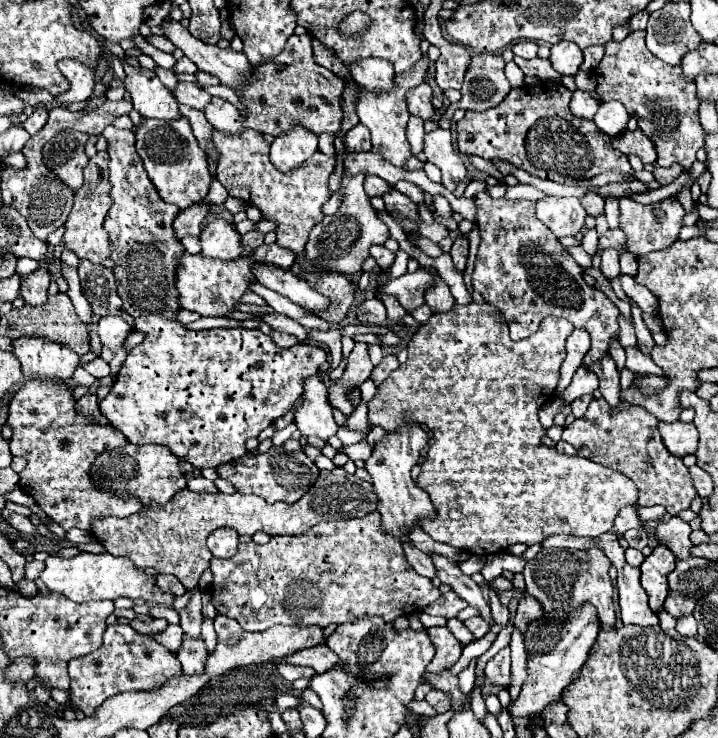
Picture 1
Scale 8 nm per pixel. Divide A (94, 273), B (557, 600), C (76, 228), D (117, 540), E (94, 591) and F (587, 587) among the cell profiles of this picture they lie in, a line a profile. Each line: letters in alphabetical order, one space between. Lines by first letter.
A
B F
C
D
E

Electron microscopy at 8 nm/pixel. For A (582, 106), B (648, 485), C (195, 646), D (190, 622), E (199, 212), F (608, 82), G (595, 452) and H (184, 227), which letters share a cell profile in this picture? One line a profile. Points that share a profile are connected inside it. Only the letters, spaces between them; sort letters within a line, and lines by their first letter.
A
B G
C
D
E H
F

